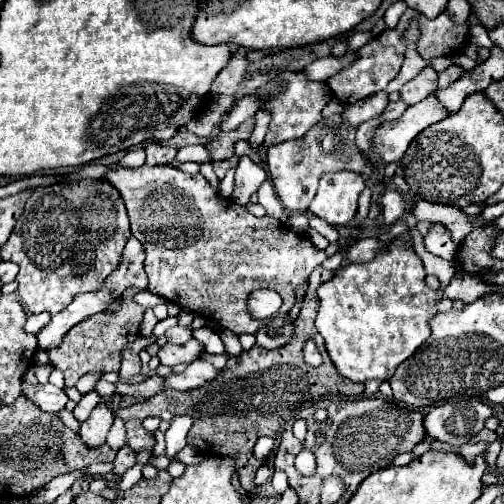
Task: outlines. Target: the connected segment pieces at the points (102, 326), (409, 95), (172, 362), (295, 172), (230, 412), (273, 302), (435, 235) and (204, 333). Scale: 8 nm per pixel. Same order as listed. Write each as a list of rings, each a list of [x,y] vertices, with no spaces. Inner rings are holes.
[[[132,290],[124,292],[124,302],[122,302],[116,316],[94,314],[92,318],[78,322],[64,336],[62,344],[48,352],[52,366],[64,372],[64,380],[66,380],[68,388],[74,386],[78,382],[78,378],[82,378],[84,374],[94,374],[94,372],[106,374],[106,372],[118,372],[120,370],[122,350],[140,336],[138,326],[142,322],[142,312],[144,312],[144,308],[132,300],[132,294],[134,294]]]
[[[426,66],[424,70],[418,72],[416,78],[412,78],[400,88],[400,100],[404,100],[406,106],[424,100],[426,96],[432,94],[432,90],[436,90],[436,78],[438,78],[436,70],[432,66]]]
[[[190,340],[186,344],[172,344],[172,342],[166,342],[160,350],[158,350],[158,358],[160,358],[160,364],[164,366],[176,366],[176,364],[190,364],[194,360],[198,360],[202,352],[202,346],[200,342],[196,340]]]
[[[332,116],[326,122],[320,120],[304,138],[280,142],[274,146],[268,146],[268,170],[270,178],[274,182],[274,192],[278,200],[284,204],[284,208],[292,212],[302,212],[310,206],[312,198],[316,196],[318,180],[326,172],[338,172],[338,170],[354,170],[362,176],[372,174],[372,166],[364,162],[362,152],[354,144],[354,126],[340,120],[340,116]]]
[[[318,266],[310,274],[308,292],[302,300],[302,310],[294,324],[294,336],[292,342],[288,342],[288,346],[280,346],[280,350],[264,350],[260,346],[252,346],[250,350],[242,352],[242,356],[228,358],[224,372],[216,380],[204,384],[202,388],[188,392],[168,390],[144,402],[118,408],[116,416],[126,422],[128,446],[135,452],[154,448],[154,434],[144,430],[142,426],[144,418],[158,416],[164,410],[170,410],[173,415],[190,415],[194,420],[194,428],[188,433],[187,444],[194,446],[206,456],[222,454],[234,458],[242,488],[246,492],[252,492],[252,488],[256,486],[254,472],[258,466],[262,466],[262,462],[258,462],[252,456],[252,448],[260,436],[280,436],[284,422],[288,422],[288,418],[294,418],[300,410],[308,408],[310,404],[314,404],[324,396],[360,396],[364,390],[364,384],[354,384],[336,372],[332,360],[326,354],[324,340],[314,328],[314,318],[318,310],[316,288],[326,280],[330,280],[332,276],[334,272],[322,266]],[[310,338],[318,344],[320,354],[324,356],[324,362],[318,370],[310,368],[302,360],[302,346]]]
[[[256,290],[248,296],[246,304],[248,304],[248,312],[254,320],[266,320],[280,310],[282,298],[274,290]]]
[[[434,226],[426,236],[424,236],[424,246],[428,252],[444,258],[444,260],[450,260],[454,254],[456,254],[456,244],[452,242],[450,234],[440,228],[440,226]]]
[[[204,326],[204,328],[194,330],[192,336],[202,342],[202,346],[204,346],[206,352],[210,352],[210,354],[224,354],[224,344],[222,344],[220,336],[214,330],[210,330],[210,328]]]

